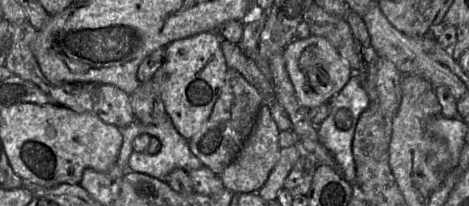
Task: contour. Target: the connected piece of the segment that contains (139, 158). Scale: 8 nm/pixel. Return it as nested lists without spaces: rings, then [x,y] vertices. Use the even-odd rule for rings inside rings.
[[[170,118],[159,125],[144,125],[134,120],[139,133],[156,137],[161,144],[157,154],[133,151],[128,160],[128,171],[147,174],[166,181],[167,176],[177,168],[186,172],[199,169],[201,161],[190,151],[188,140],[181,136]]]

